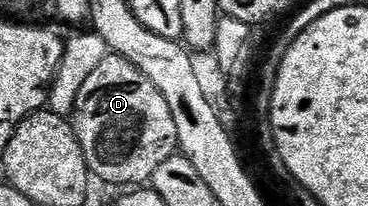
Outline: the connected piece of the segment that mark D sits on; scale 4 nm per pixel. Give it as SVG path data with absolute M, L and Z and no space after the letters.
M116 55L105 56L103 63L99 63L99 67L91 71L91 75L87 75L83 87L79 87L71 124L90 174L109 185L144 186L152 182L159 166L167 163L167 159L178 152L175 119L171 119L171 107L167 107L167 99L163 99L159 87L155 87L155 83L151 83L151 79L147 79L147 75L139 71L139 67Z

